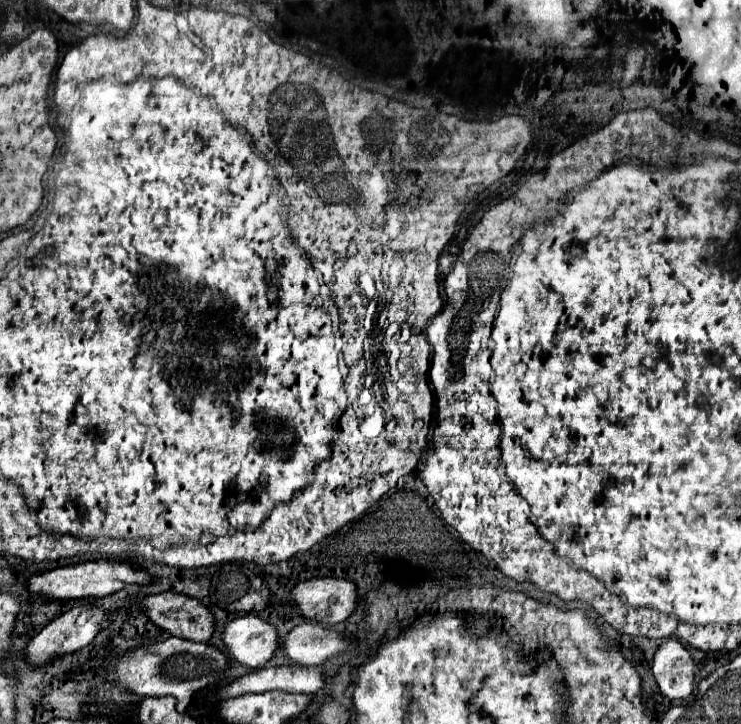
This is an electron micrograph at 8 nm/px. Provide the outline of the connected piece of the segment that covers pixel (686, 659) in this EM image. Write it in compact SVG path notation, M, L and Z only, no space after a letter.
M667 640L655 652L651 670L663 696L683 700L693 692L693 668L695 664L689 650L677 640Z

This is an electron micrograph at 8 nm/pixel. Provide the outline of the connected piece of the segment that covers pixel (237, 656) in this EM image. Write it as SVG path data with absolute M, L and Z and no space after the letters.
M245 614L227 622L223 644L231 660L255 670L273 658L279 648L279 634L271 622L257 614Z

